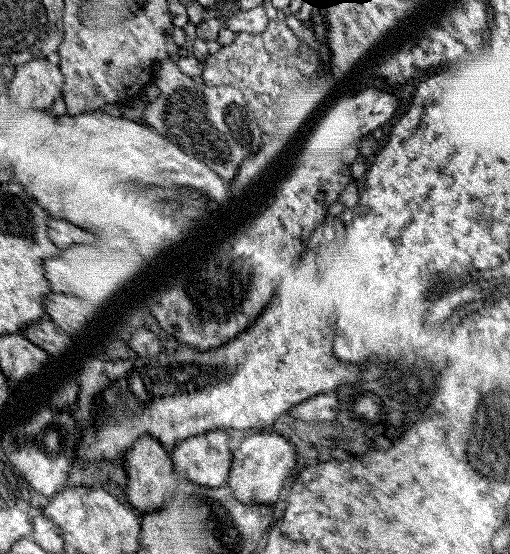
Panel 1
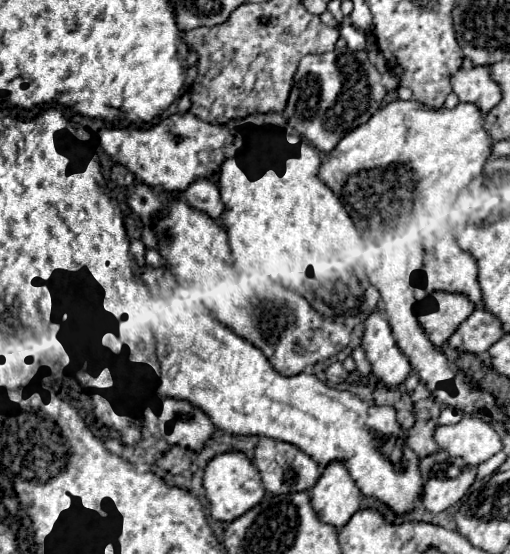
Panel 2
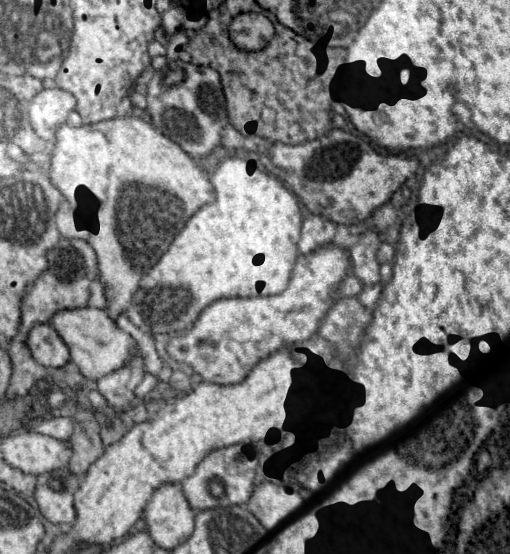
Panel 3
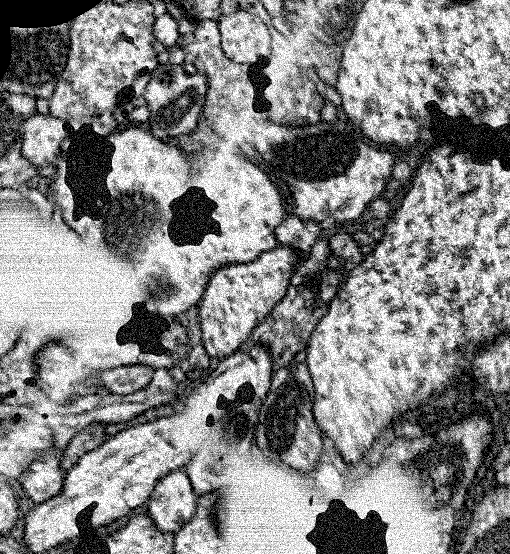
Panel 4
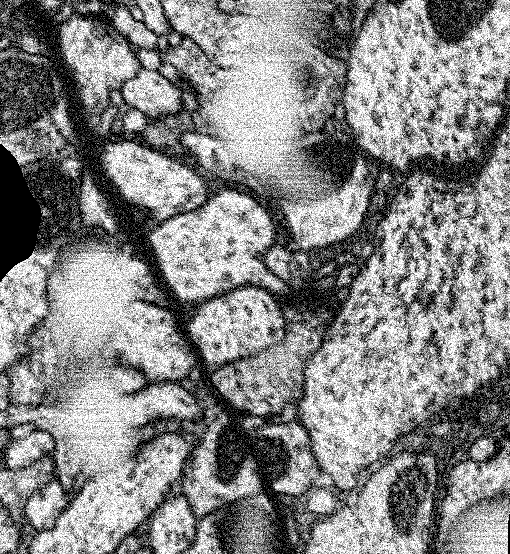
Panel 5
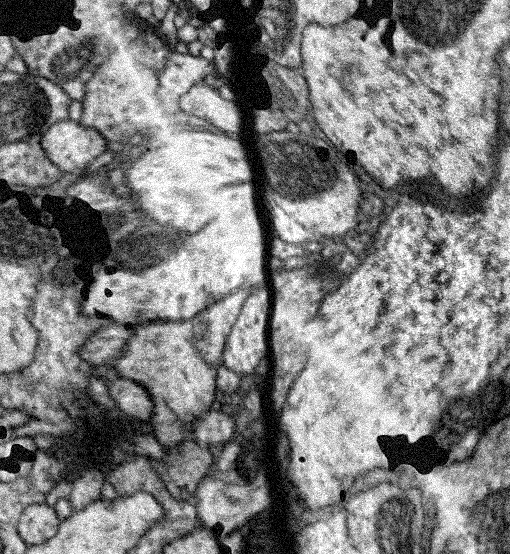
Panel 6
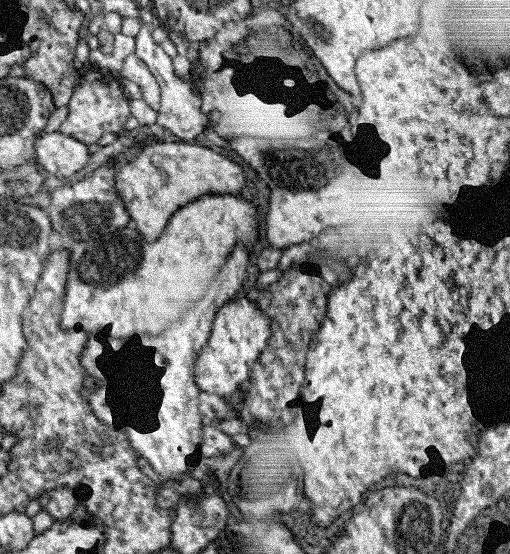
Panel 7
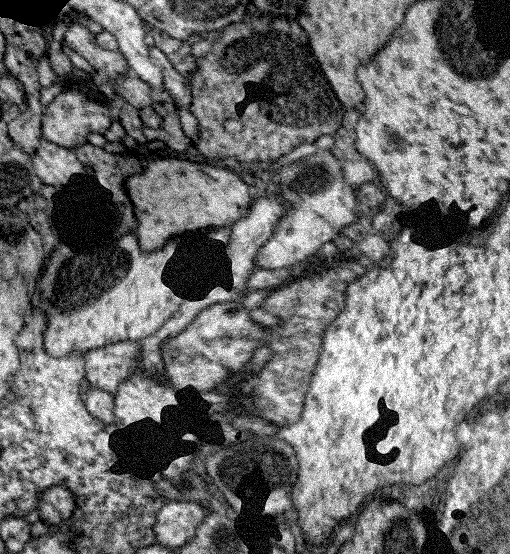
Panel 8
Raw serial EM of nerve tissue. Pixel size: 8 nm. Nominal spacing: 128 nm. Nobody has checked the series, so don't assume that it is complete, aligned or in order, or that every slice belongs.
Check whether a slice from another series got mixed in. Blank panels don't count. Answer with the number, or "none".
none

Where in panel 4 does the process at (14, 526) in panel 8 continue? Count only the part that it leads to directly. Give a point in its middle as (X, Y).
(43, 482)

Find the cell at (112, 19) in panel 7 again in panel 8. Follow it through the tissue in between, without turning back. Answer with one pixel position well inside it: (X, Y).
(62, 66)

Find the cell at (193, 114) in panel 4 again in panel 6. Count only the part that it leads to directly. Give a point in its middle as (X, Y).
(183, 71)

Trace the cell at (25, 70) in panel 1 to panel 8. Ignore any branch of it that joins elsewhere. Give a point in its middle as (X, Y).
(57, 164)

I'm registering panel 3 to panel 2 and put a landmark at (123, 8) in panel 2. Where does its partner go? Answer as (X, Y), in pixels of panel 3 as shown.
(400, 20)

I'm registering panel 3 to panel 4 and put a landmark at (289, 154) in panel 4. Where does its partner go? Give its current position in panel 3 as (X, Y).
(295, 166)

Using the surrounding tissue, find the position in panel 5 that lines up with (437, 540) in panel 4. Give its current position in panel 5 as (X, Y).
(423, 528)

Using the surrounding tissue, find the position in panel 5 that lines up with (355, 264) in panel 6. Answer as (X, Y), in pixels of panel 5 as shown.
(350, 280)

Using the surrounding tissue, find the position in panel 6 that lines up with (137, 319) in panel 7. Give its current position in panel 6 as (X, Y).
(169, 305)

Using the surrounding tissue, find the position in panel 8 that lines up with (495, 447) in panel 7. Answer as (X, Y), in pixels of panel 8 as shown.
(482, 437)

